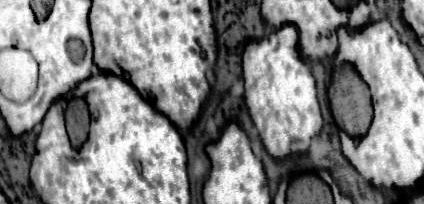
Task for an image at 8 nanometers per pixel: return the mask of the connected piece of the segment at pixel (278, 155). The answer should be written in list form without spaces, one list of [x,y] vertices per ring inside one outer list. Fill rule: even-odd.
[[[284,25],[282,29],[270,33],[268,39],[262,41],[250,41],[244,49],[242,55],[242,77],[244,77],[244,101],[248,107],[248,115],[254,123],[254,127],[260,133],[262,145],[270,153],[274,161],[284,161],[292,155],[306,153],[312,139],[322,131],[324,119],[318,107],[318,97],[316,97],[316,85],[314,77],[310,73],[308,63],[298,55],[298,31],[294,25]]]

